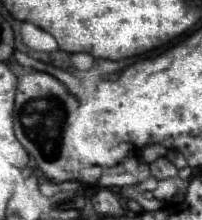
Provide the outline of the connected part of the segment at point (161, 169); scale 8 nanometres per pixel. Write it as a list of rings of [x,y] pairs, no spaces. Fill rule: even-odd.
[[[162,156],[162,158],[154,160],[154,162],[150,164],[150,170],[152,170],[152,174],[154,174],[158,180],[178,176],[178,168],[176,168],[176,166],[166,158],[166,156]]]

